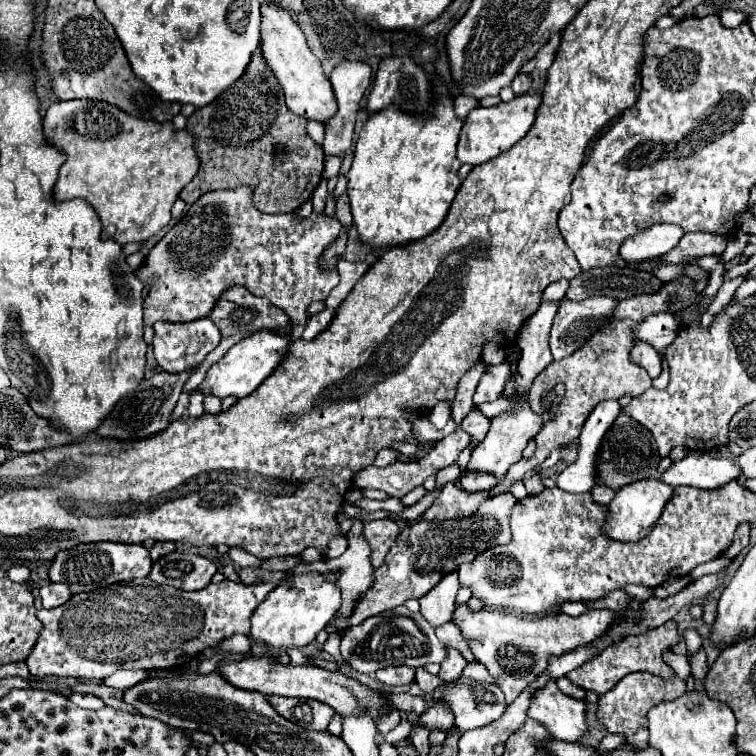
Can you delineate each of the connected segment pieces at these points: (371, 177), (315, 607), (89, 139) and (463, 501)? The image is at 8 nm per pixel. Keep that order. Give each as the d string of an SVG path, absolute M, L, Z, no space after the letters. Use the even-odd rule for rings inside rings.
M433 80L433 96L435 108L431 116L411 116L403 114L397 108L389 106L379 114L373 114L365 120L359 140L355 144L355 158L351 170L347 172L349 184L347 194L351 200L351 214L355 228L359 232L359 240L373 252L383 252L387 248L405 246L419 238L427 238L433 234L445 220L449 206L457 194L461 180L457 178L457 170L461 162L457 160L457 140L463 122L453 112L453 100L441 80Z
M317 572L291 576L291 580L287 582L295 582L295 588L289 584L281 584L277 590L273 590L267 600L255 608L251 616L251 632L247 634L251 642L261 642L283 652L315 642L315 636L327 626L327 622L337 614L341 606L339 586L329 584Z
M69 100L49 106L43 118L43 132L51 146L61 150L67 158L59 170L59 180L53 188L55 202L83 198L87 200L103 222L103 238L113 238L121 246L129 242L145 242L157 234L171 220L171 208L179 192L193 180L199 170L199 160L193 150L191 134L187 130L173 130L171 122L159 124L153 120L139 120L123 110L97 100ZM113 224L117 230L109 236L105 230Z
M454 482L447 483L439 494L439 498L433 502L433 506L423 514L427 520L457 520L457 518L469 518L475 514L481 502L489 498L489 492L481 494L467 494L461 490L461 486L455 486Z

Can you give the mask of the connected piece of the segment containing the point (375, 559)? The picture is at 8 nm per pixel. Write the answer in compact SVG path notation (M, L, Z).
M392 518L372 520L363 528L363 538L367 538L371 546L371 564L373 568L379 568L383 564L383 558L387 556L387 550L399 536L399 526Z

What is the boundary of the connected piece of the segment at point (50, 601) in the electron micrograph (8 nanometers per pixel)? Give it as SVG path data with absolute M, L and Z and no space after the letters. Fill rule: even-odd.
M45 584L39 590L41 590L43 608L57 608L71 598L69 586L65 586L65 584Z

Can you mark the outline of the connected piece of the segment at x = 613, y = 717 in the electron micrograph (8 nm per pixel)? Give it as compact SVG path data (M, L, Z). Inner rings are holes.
M633 672L633 674L627 674L623 680L619 680L613 690L599 696L597 716L607 726L609 732L625 734L629 744L633 744L637 748L647 748L647 740L649 740L647 714L649 714L649 710L653 706L657 706L659 702L667 702L667 700L675 700L675 698L683 696L685 690L687 690L685 682L679 680L677 676L673 680L663 680L651 672Z

